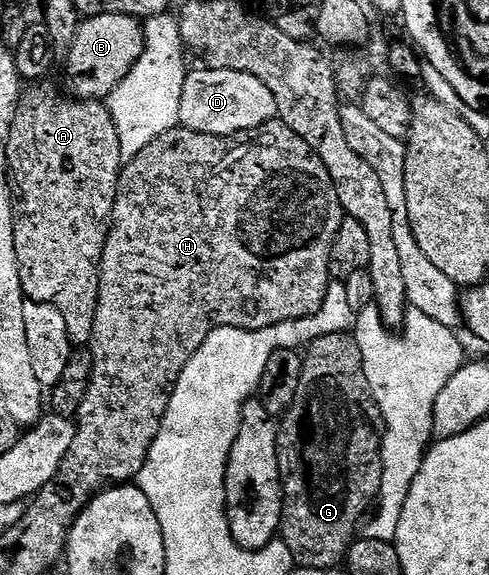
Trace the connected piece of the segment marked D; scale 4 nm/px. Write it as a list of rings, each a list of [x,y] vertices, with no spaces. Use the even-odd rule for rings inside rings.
[[[200,69],[186,73],[183,100],[179,100],[180,125],[207,136],[231,136],[254,130],[277,118],[275,96],[271,96],[263,80],[247,72]]]

